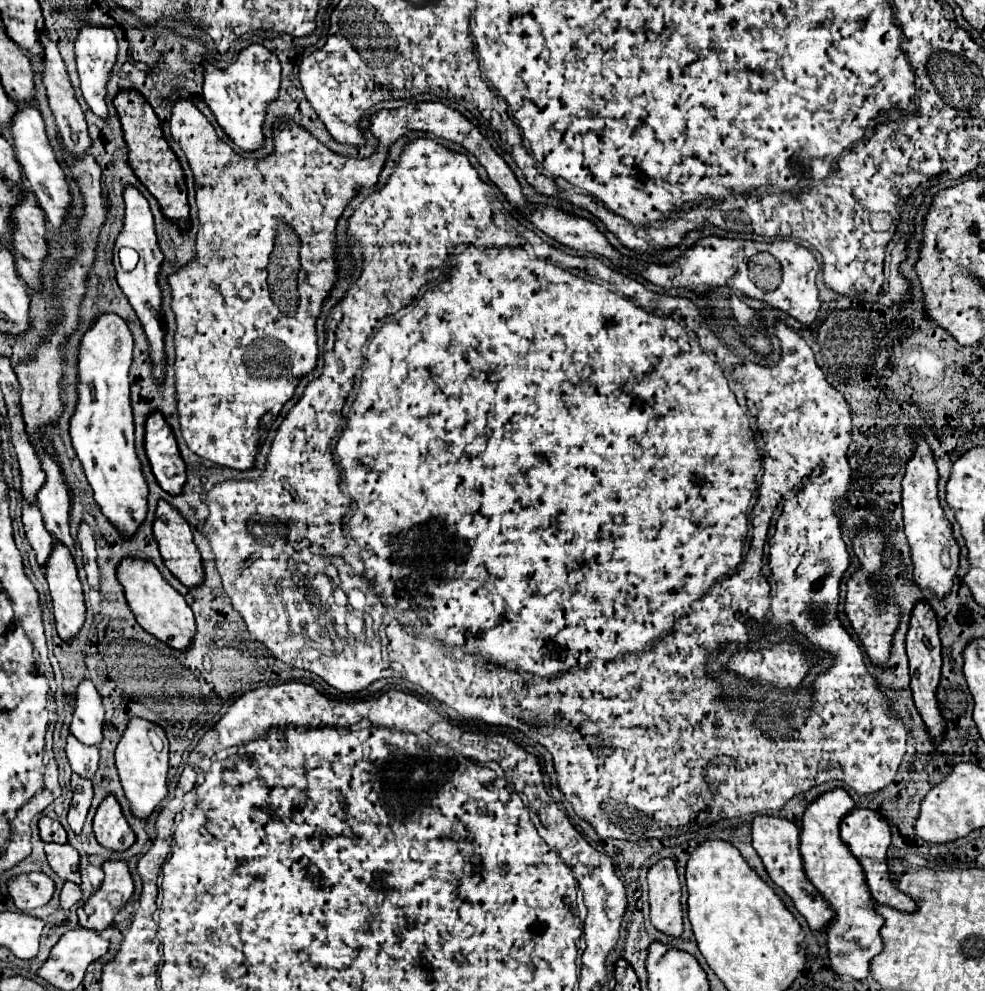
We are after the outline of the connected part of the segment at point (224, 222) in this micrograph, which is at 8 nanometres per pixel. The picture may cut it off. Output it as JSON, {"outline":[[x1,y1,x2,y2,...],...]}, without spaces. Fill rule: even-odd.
{"outline":[[178,100,174,104,174,112,172,112,172,118,170,118,170,128,172,128,172,136,174,140,180,144,180,148,184,150,188,162,190,162,190,168,194,172,194,178,196,178,196,202,198,202,198,220,200,220,200,228,198,228,198,236,196,236,196,248,198,248,198,262,190,262,186,268,182,268,178,274,170,276,170,286,172,286,172,310,176,314,176,322,178,322,178,332,176,332,176,392,178,392,178,412,180,412,180,428,182,428,182,436,188,444,188,448,198,454,200,458,206,458,214,464,222,464,226,468,236,468,236,470,250,470,254,468,254,462,256,462,256,454,258,454,258,444,260,444,260,420,270,414,272,420,278,416,278,412,282,410,282,406,294,396,294,390,298,386,298,380,304,378,306,374,310,374,314,368,316,368,316,360,318,360,318,346,316,346,316,320,320,316,320,310,322,310,322,304,324,300,330,296,330,290,334,288,336,280,338,280,338,264,336,264,336,244,334,244,334,238,336,238,336,224,344,212,344,208,350,204,350,200,362,190,362,188,372,188,376,182,378,182,378,176,384,168,384,150,388,150,400,136,408,134,410,130,416,130,416,132,428,132,428,134,434,134,438,138,444,138,444,140,450,140,450,142,456,142,460,146,464,146,470,154,474,154,478,158,478,162,486,168,488,172,488,178,502,190,502,194,506,198,510,198,510,204,512,206,518,206,522,208,526,204,524,196,522,196,522,188,514,176,514,172,508,168,508,164,494,152,494,148,490,146,490,142,480,134,480,130,468,120,464,118,460,112,440,104,440,102,420,102,420,104,406,104,398,110,382,110,378,114,374,114,374,120,372,120,372,134,380,140,380,146,378,146,378,154,370,156,370,158,346,158,346,156,340,156,340,154,334,154,332,150,328,150,322,142,318,142,308,130,300,128,298,124,276,124,274,128,274,142,276,142,276,152,264,160,252,160,252,158,244,158,244,156,238,156,228,144,224,144,214,126,206,120,206,116,190,102,190,100],[280,224,286,224,290,226,298,238,300,238,300,272,298,272,298,292,300,292,300,306,298,306,298,312,296,316,288,318,288,316,282,316,278,314,276,306,272,298,270,298,270,290,268,290,268,282,266,282,266,266,268,266,268,260,270,260,270,254,272,254,272,248,274,248,274,228,278,228]]}

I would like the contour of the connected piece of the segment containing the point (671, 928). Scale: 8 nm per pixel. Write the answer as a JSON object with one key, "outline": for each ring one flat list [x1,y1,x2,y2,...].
{"outline":[[664,858,648,870,650,886,650,920,652,926,668,936,682,934,682,904,680,880,672,860]]}

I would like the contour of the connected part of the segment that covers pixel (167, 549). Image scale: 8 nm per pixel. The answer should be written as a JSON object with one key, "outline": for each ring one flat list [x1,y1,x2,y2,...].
{"outline":[[164,500,158,502,154,536,160,544,160,554,166,568,188,588,196,588,204,582,202,556,192,542,192,532,186,520,170,508]]}

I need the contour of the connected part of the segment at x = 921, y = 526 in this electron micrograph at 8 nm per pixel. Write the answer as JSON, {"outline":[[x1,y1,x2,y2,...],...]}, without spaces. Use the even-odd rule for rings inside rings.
{"outline":[[914,432,914,440,918,442,914,456,906,462,906,474,902,480,902,510,904,510,904,528,912,548,914,562,914,582,924,590,932,590,938,600,944,600,954,584,954,576,958,572,960,562,960,546,954,540,952,524,948,522,940,500,938,500,938,472,934,464,934,456,926,444,926,440]]}

